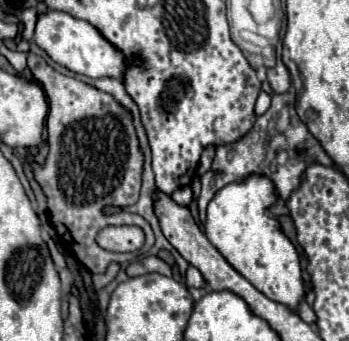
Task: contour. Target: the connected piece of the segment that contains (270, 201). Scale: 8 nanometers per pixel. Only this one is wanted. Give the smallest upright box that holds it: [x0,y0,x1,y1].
[204,174,304,310]

